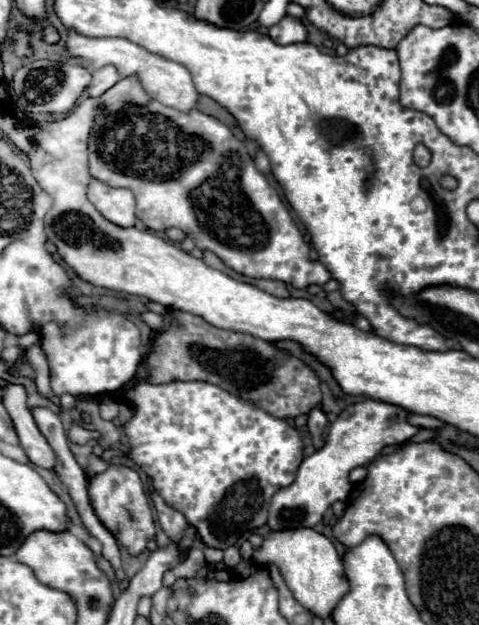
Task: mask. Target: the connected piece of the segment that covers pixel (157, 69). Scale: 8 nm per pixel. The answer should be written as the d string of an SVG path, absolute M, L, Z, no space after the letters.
M71 32L69 40L67 40L67 50L73 56L73 64L81 64L89 70L101 68L105 64L113 64L113 66L117 66L121 76L135 74L141 80L145 92L153 100L163 102L165 106L173 106L181 112L191 112L197 106L199 92L195 90L193 78L191 78L191 74L185 66L181 66L173 60L167 60L163 56L151 54L145 48L141 48L141 46L137 46L137 44L125 40L125 38L87 38L83 34Z

